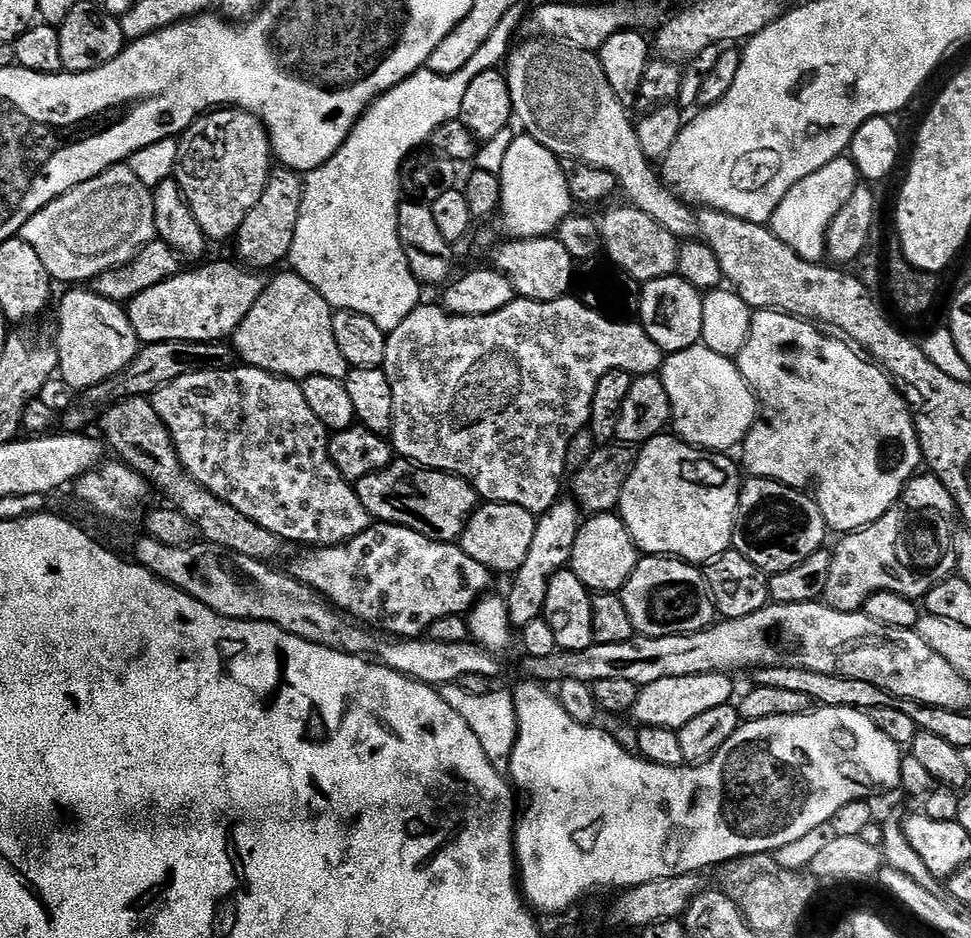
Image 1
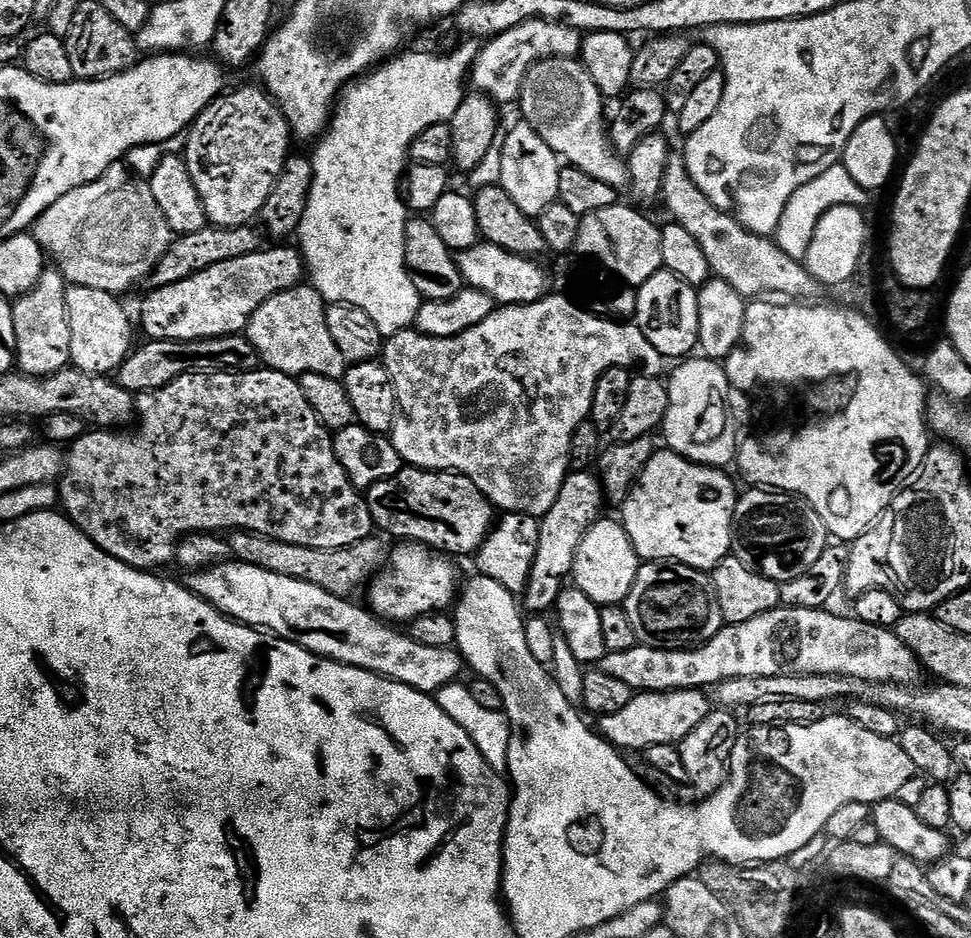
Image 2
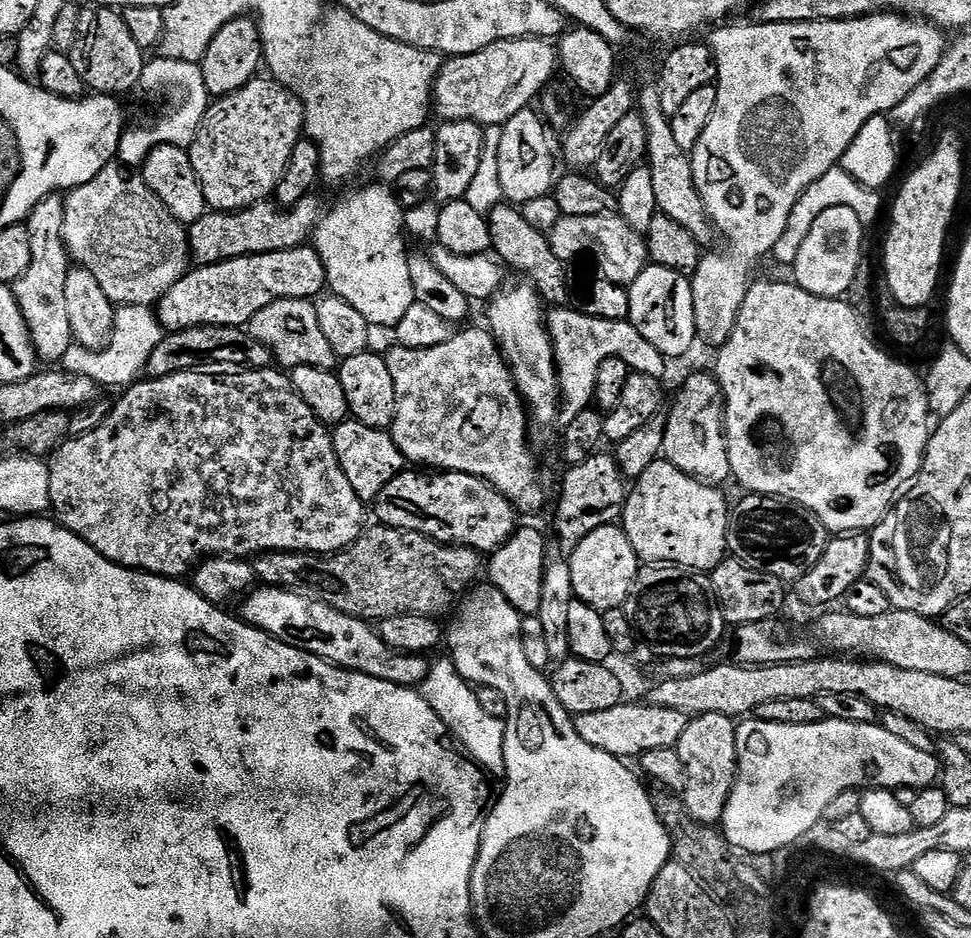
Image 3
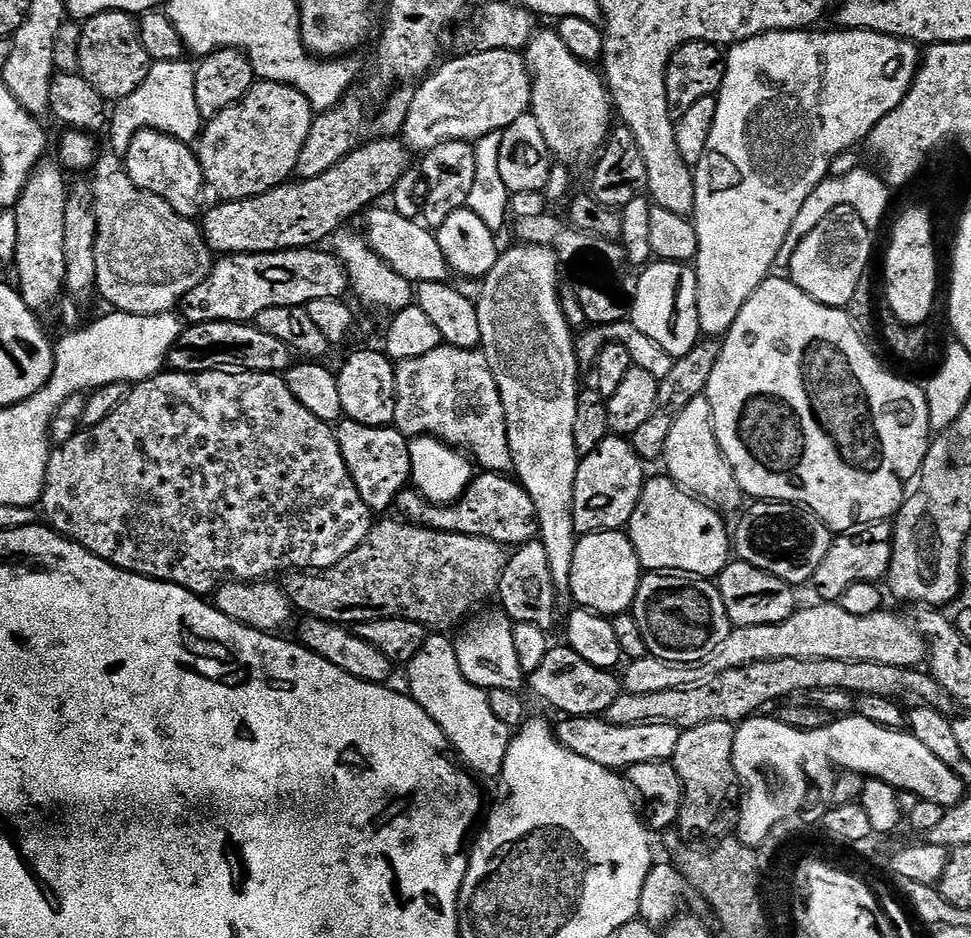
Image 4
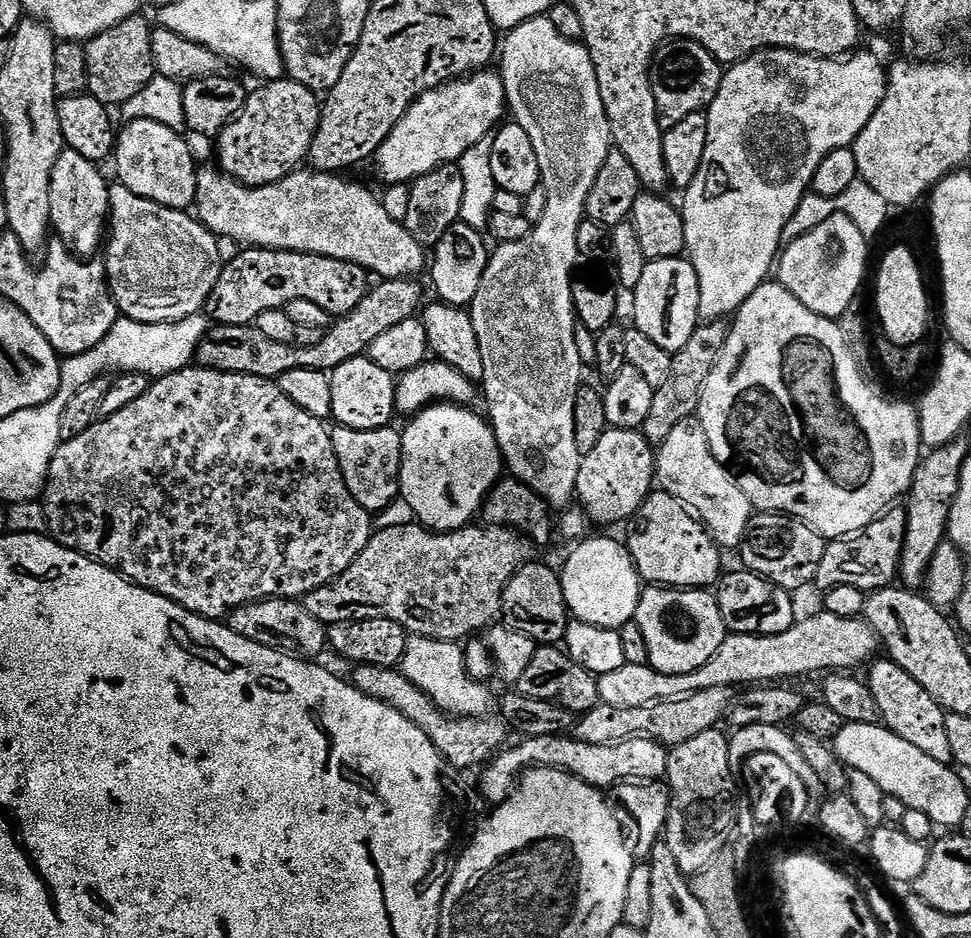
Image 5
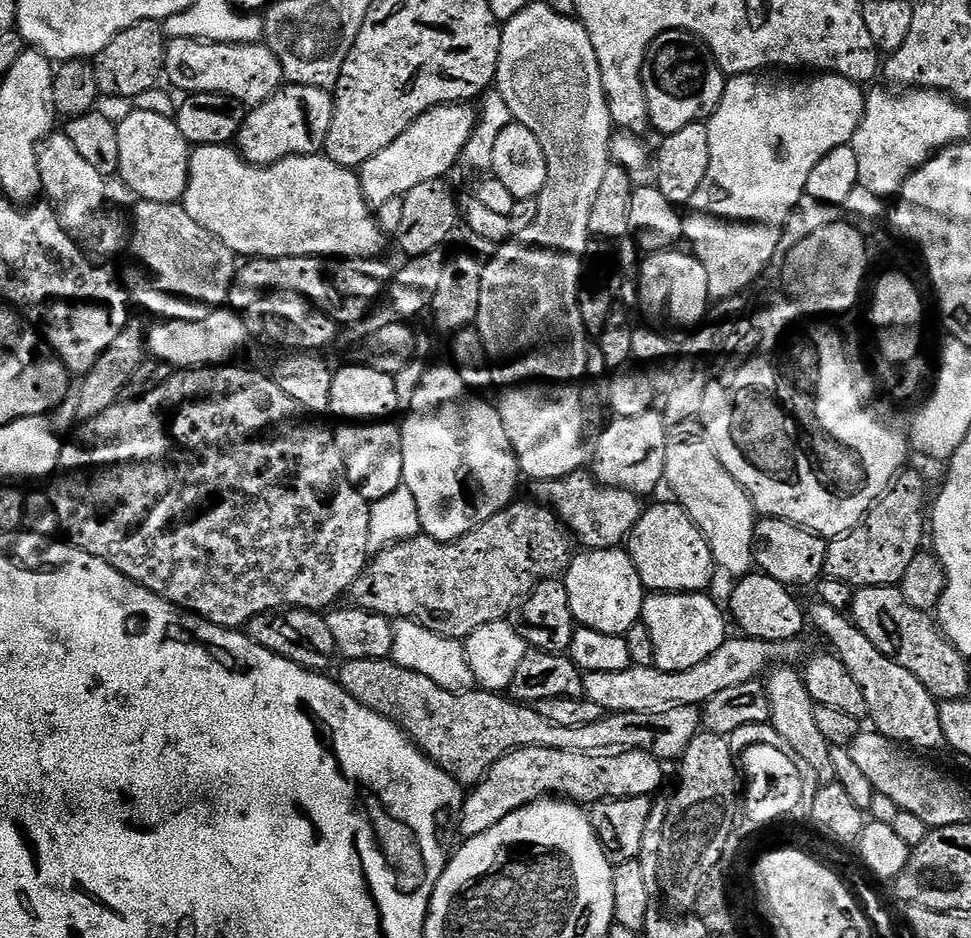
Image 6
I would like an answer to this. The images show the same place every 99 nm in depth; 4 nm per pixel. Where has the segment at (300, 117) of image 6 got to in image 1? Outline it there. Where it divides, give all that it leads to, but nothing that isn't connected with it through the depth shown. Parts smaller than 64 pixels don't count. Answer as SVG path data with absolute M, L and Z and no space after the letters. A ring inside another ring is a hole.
M241 108L231 109L232 120L224 115L228 114L209 111L203 123L197 122L188 129L180 140L180 161L174 177L184 191L184 200L194 218L198 218L198 226L202 226L205 237L212 242L231 241L235 237L242 222L246 222L246 214L258 206L258 198L262 198L262 190L266 190L268 175L274 167L272 144L262 121ZM204 143L216 145L211 152ZM196 155L209 159L204 164L204 172L196 168Z

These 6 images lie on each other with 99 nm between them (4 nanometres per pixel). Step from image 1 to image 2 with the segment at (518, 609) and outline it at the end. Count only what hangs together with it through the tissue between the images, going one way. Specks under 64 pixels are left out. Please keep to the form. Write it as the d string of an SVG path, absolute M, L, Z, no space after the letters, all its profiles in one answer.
M569 471L567 478L562 482L562 490L558 490L558 498L554 498L554 506L550 506L545 516L539 517L540 529L534 566L530 566L528 585L522 593L522 608L525 613L548 614L555 609L556 600L571 577L574 554L578 554L578 546L590 530L590 526L601 519L600 507L605 507L605 504L606 497L600 481L591 471Z

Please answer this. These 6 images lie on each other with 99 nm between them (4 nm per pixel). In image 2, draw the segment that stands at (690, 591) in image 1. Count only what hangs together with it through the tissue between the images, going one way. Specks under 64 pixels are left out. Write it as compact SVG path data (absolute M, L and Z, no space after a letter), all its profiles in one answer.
M644 562L622 605L637 641L651 648L696 648L724 627L722 610L709 573L675 562Z

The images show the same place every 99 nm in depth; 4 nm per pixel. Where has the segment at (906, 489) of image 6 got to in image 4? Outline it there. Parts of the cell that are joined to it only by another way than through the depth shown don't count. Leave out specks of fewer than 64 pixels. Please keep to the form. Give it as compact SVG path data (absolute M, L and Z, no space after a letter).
M878 520L874 524L863 525L857 534L840 534L833 539L830 550L826 550L826 558L813 574L810 584L816 587L816 592L821 601L839 601L850 586L858 582L874 584L883 581L888 574L890 558L892 557L892 524L888 520Z

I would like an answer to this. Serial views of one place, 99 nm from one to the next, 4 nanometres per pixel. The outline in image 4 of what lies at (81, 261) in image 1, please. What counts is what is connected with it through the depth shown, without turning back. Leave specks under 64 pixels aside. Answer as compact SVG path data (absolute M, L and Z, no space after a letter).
M117 170L117 172L108 172L105 176L98 177L96 185L93 186L92 192L90 191L90 196L94 201L94 212L96 208L96 257L94 257L96 265L96 288L98 292L101 292L112 303L111 307L115 311L129 312L130 314L138 314L139 316L161 316L164 312L172 312L175 309L175 304L177 307L183 301L184 296L190 294L190 290L194 290L194 286L198 286L211 272L214 263L214 254L208 249L208 243L204 240L201 225L195 219L179 216L162 198L158 198L149 192L144 192L138 186L134 186L134 182L129 178L127 172Z

